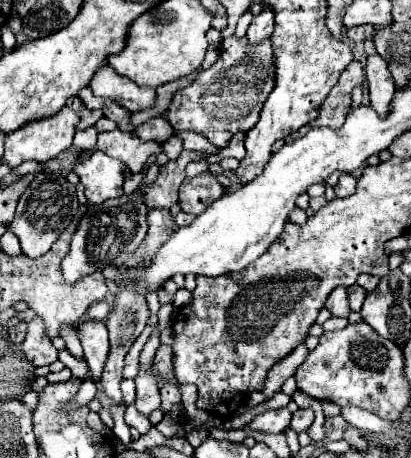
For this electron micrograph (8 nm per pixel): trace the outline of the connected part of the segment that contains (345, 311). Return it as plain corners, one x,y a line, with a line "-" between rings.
336,288
328,300
326,300
326,310
330,310
332,316
340,316
340,318
346,318
350,314
350,308
348,308
348,294
346,294
346,288

